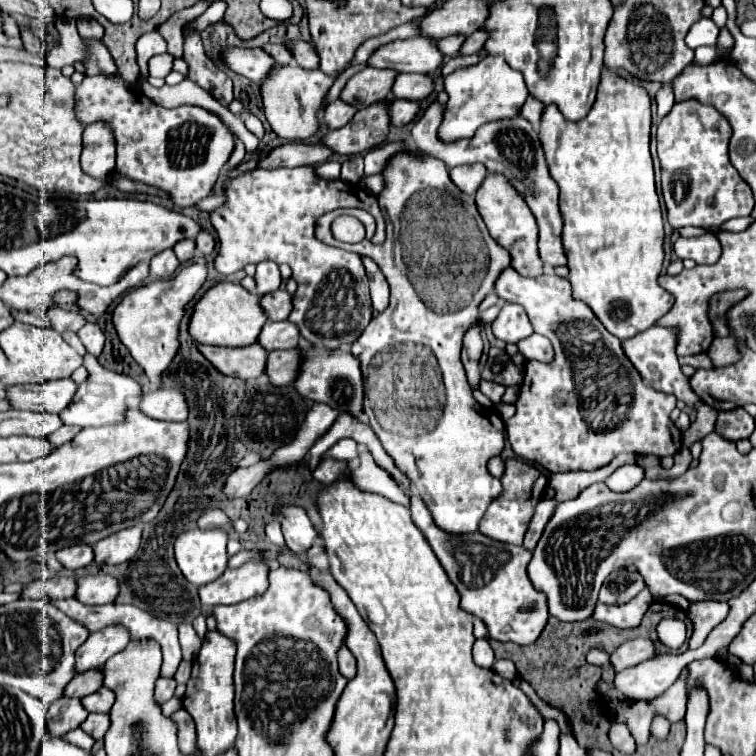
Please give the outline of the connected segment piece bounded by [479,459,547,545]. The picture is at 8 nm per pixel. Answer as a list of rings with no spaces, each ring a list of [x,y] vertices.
[[[507,459],[501,483],[503,483],[503,493],[489,505],[487,513],[483,515],[483,519],[479,523],[479,531],[483,535],[495,539],[495,541],[521,545],[523,543],[523,535],[527,533],[531,517],[535,513],[535,507],[541,501],[543,491],[547,487],[547,477],[537,467],[533,467],[527,461]]]

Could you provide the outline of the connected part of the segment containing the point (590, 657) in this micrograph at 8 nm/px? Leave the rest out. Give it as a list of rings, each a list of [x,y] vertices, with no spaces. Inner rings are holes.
[[[591,649],[587,653],[587,663],[599,665],[599,667],[611,667],[609,665],[609,653],[605,653],[603,649]]]

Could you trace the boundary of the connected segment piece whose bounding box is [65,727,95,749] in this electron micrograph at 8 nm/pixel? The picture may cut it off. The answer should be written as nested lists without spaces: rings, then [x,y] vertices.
[[[81,727],[69,731],[65,737],[67,737],[67,741],[71,741],[73,745],[79,745],[81,749],[91,749],[93,743],[95,743],[95,741],[93,741],[93,739],[91,739],[91,737],[81,729]]]

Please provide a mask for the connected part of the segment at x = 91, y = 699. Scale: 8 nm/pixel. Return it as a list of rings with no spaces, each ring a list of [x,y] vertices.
[[[101,687],[99,691],[83,697],[81,703],[91,713],[109,713],[113,703],[115,703],[115,693],[111,689],[107,689],[107,687]]]

